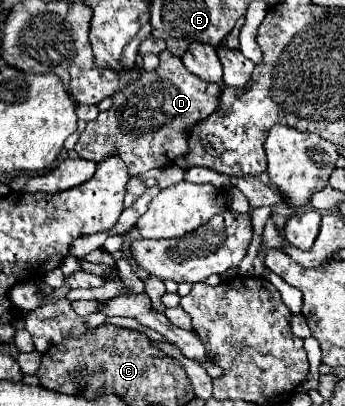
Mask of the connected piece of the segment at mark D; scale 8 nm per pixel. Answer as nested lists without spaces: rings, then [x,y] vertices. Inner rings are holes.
[[[167,49],[159,55],[161,63],[153,71],[143,71],[137,83],[129,83],[125,91],[111,95],[113,105],[109,111],[97,115],[89,121],[81,133],[75,151],[81,159],[103,161],[109,155],[117,155],[125,161],[131,175],[141,175],[151,169],[169,167],[177,157],[187,151],[185,129],[209,117],[219,105],[221,85],[205,83],[185,71],[179,57],[171,55]]]

